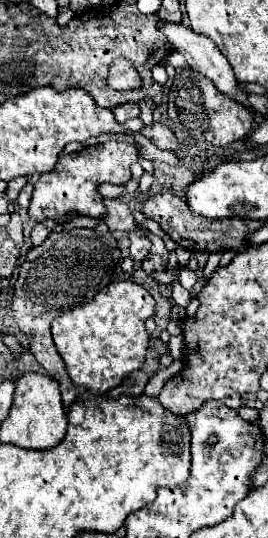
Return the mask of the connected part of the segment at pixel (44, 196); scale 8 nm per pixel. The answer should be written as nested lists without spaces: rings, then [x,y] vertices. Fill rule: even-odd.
[[[116,140],[88,146],[88,148],[82,148],[80,152],[74,152],[74,154],[60,156],[54,170],[48,174],[42,174],[40,180],[34,184],[32,200],[28,206],[28,216],[34,222],[44,222],[44,220],[52,218],[58,224],[64,224],[66,220],[70,220],[70,214],[90,216],[90,218],[104,216],[106,208],[102,204],[102,196],[98,192],[98,186],[102,182],[126,184],[132,178],[130,166],[136,160],[138,160],[136,146],[128,144],[128,142],[116,142]]]

